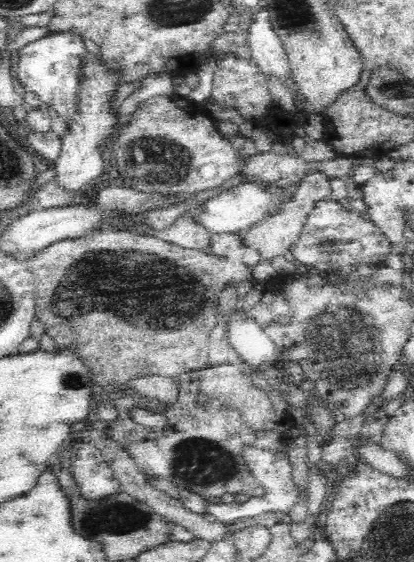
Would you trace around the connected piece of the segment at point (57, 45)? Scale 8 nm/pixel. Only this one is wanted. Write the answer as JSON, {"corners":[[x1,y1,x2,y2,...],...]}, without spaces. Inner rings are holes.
{"corners":[[72,30,48,31,18,47,16,75,20,91,36,94,41,103,46,103,49,109,54,109,66,124,76,115,75,91,79,84,79,68,82,58,89,54,84,38,82,34]]}

